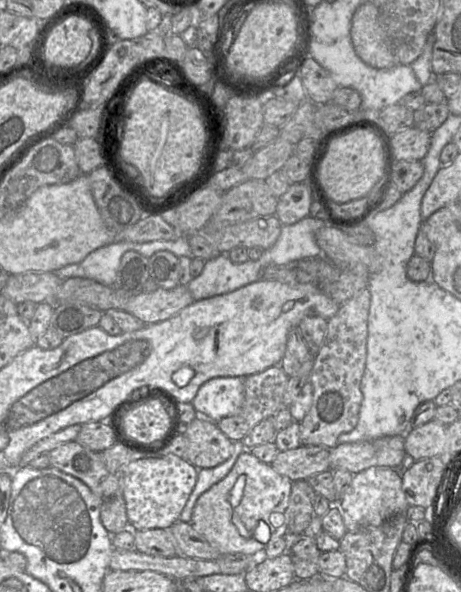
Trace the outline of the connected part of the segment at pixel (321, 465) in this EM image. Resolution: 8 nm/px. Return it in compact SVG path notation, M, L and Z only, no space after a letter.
M300 445L287 451L278 451L271 466L291 481L306 480L309 477L330 469L330 449L324 446Z

